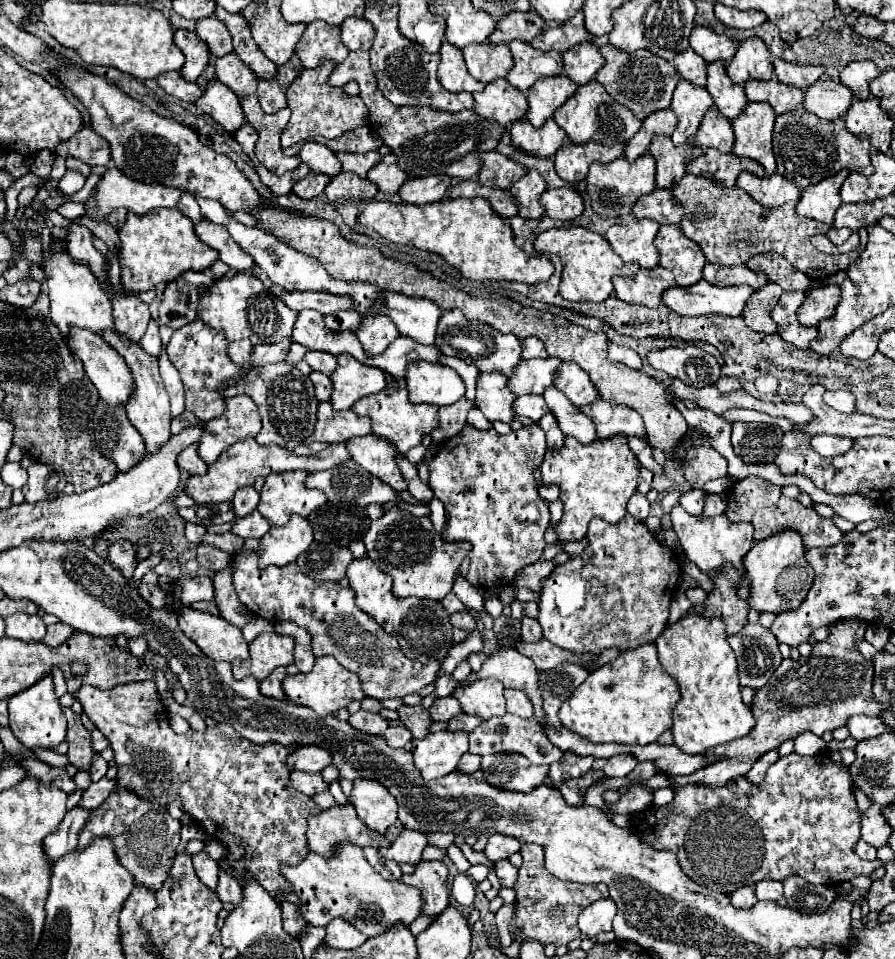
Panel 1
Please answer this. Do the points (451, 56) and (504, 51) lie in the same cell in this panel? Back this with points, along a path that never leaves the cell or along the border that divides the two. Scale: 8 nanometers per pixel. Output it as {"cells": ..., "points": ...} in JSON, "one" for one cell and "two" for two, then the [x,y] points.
{"cells":"two","points":[[462,49],[469,73],[485,85]]}

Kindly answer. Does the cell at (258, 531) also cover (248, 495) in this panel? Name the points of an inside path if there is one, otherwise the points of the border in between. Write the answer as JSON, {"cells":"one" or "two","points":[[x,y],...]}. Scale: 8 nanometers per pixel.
{"cells":"two","points":[[236,518],[244,518],[244,516],[248,516],[248,514],[251,514],[254,510],[257,509]]}

